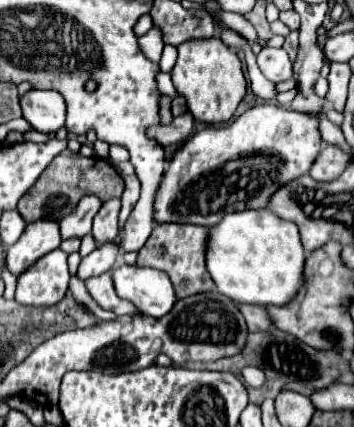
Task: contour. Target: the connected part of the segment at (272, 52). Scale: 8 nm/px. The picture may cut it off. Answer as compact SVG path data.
M262 49L258 55L258 67L272 83L292 77L292 61L284 49Z

